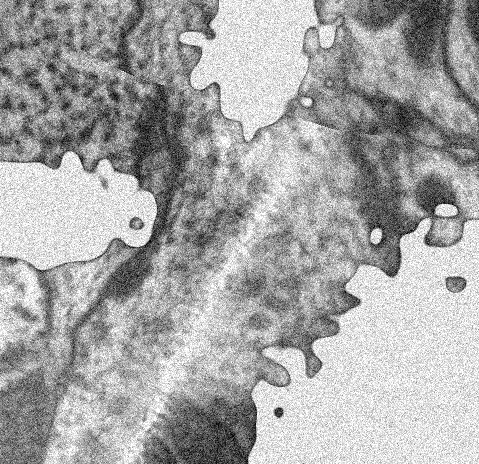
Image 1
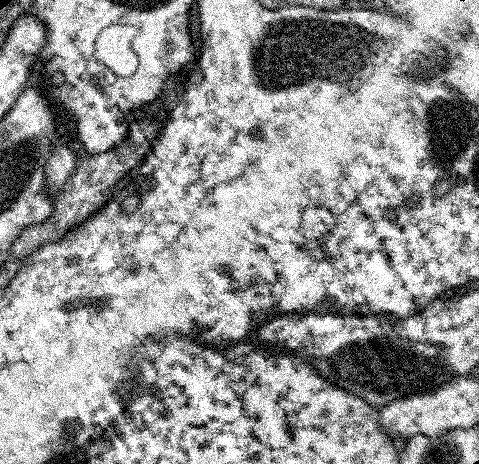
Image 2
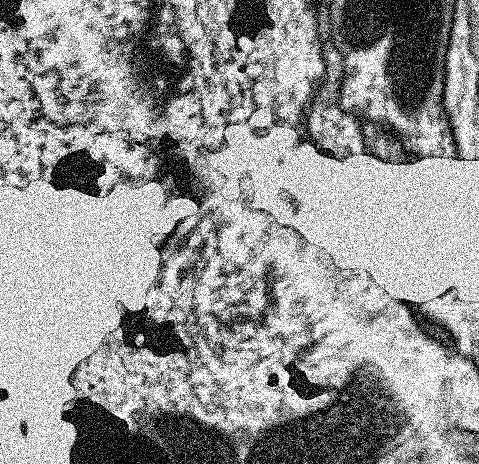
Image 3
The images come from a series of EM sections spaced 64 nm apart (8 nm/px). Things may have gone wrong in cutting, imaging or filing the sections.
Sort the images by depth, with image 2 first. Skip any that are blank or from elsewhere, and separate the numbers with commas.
2, 3, 1

